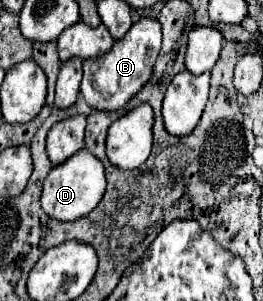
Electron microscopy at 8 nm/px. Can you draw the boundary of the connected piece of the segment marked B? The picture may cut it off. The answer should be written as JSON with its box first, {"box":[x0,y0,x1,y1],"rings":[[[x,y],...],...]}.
{"box":[80,18,160,110],"rings":[[[140,18],[124,38],[116,40],[112,50],[98,58],[84,60],[84,78],[80,86],[80,94],[86,104],[94,110],[118,110],[122,108],[152,76],[154,60],[160,52],[160,22],[152,18]]]}

